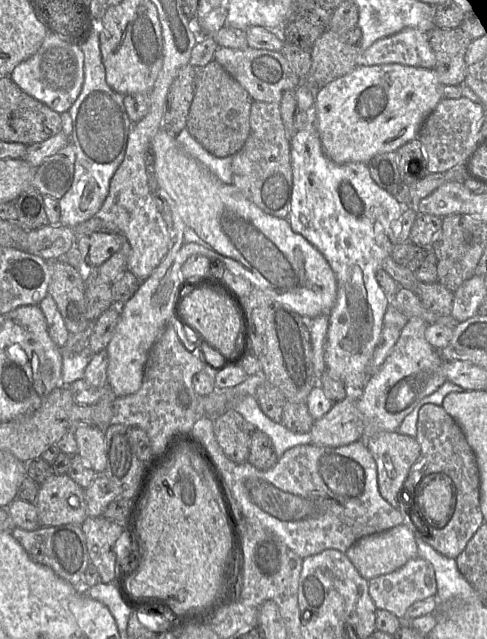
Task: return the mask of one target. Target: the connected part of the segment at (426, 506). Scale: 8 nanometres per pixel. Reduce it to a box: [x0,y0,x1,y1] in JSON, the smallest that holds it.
[414,479,456,528]

